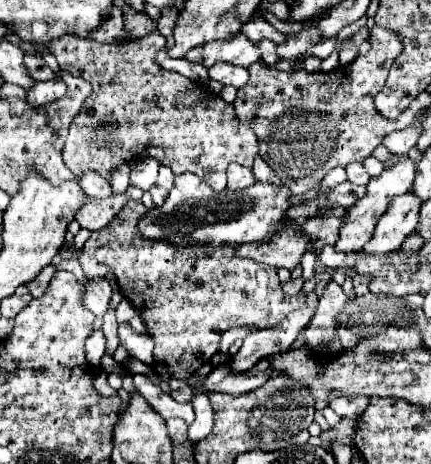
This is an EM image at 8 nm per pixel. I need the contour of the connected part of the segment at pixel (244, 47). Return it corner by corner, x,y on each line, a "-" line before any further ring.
238,33
230,39
218,39
204,45
204,67
212,67
216,61
226,61
240,67
250,67
260,61
260,47
252,43
246,35

